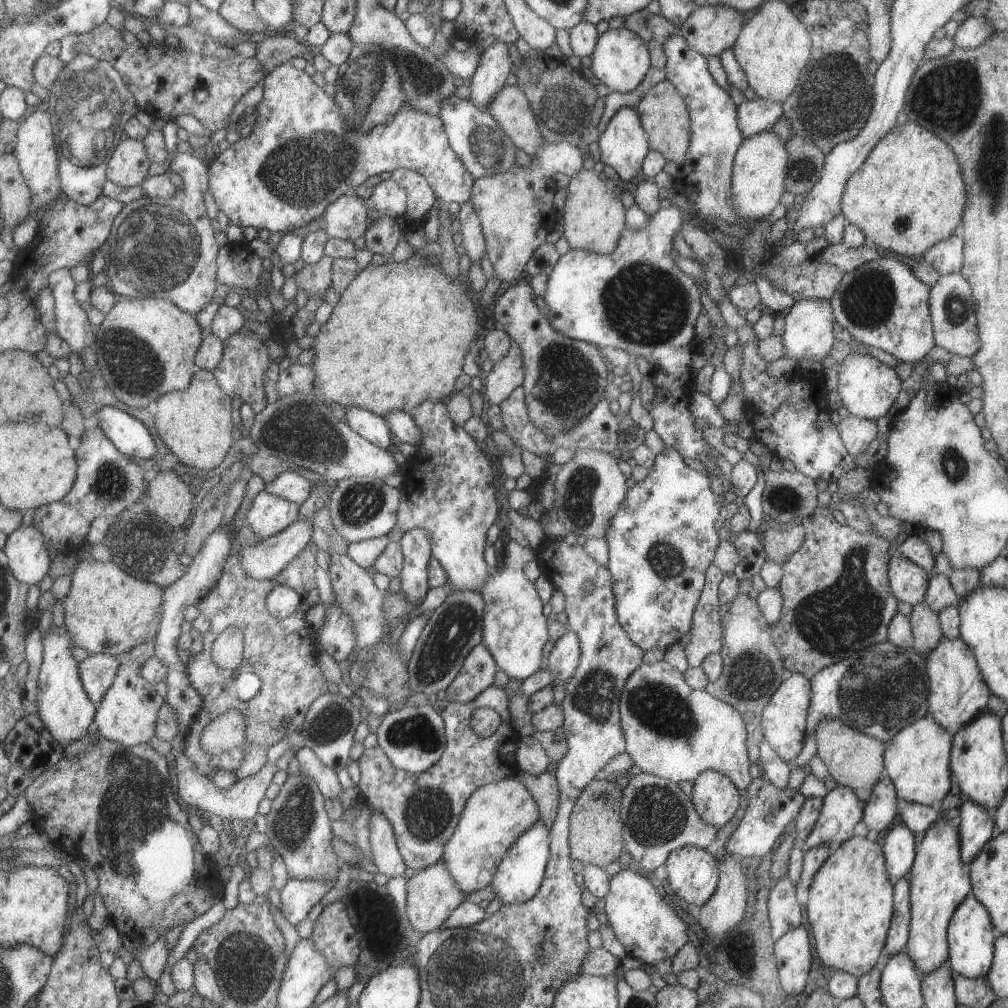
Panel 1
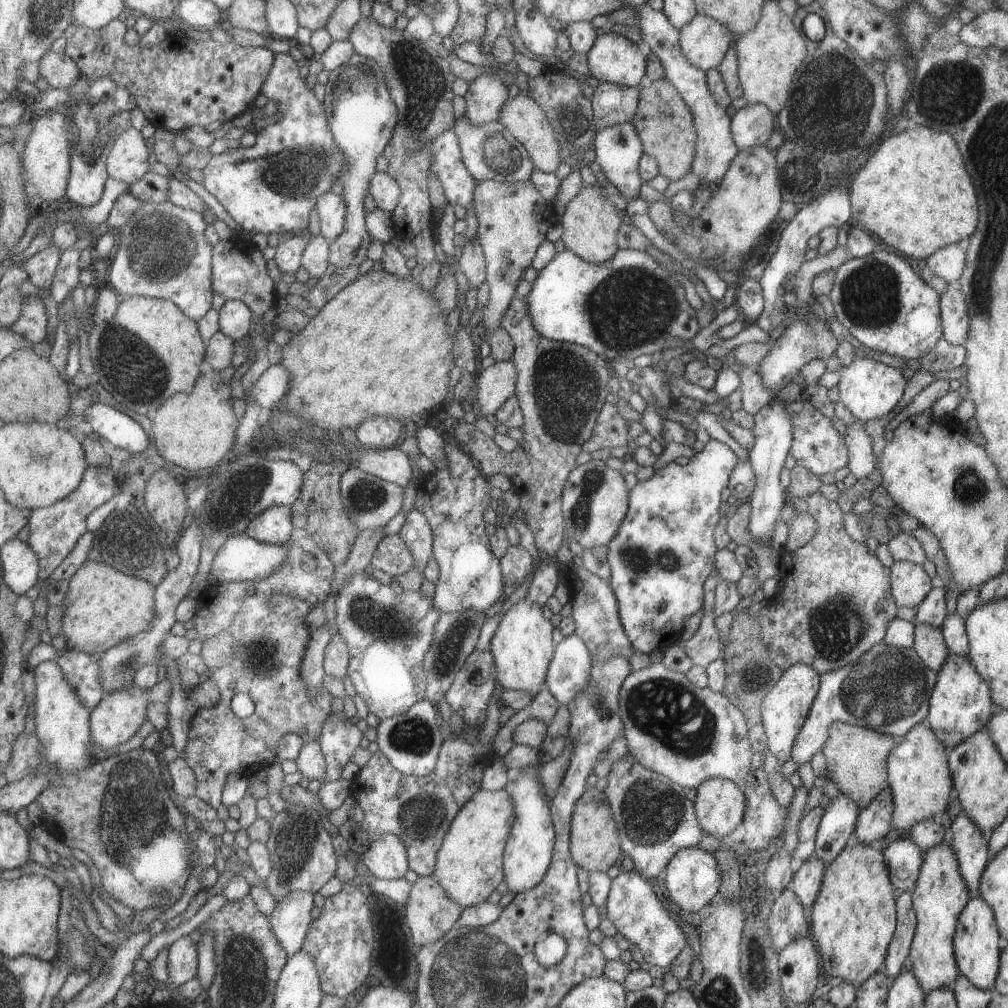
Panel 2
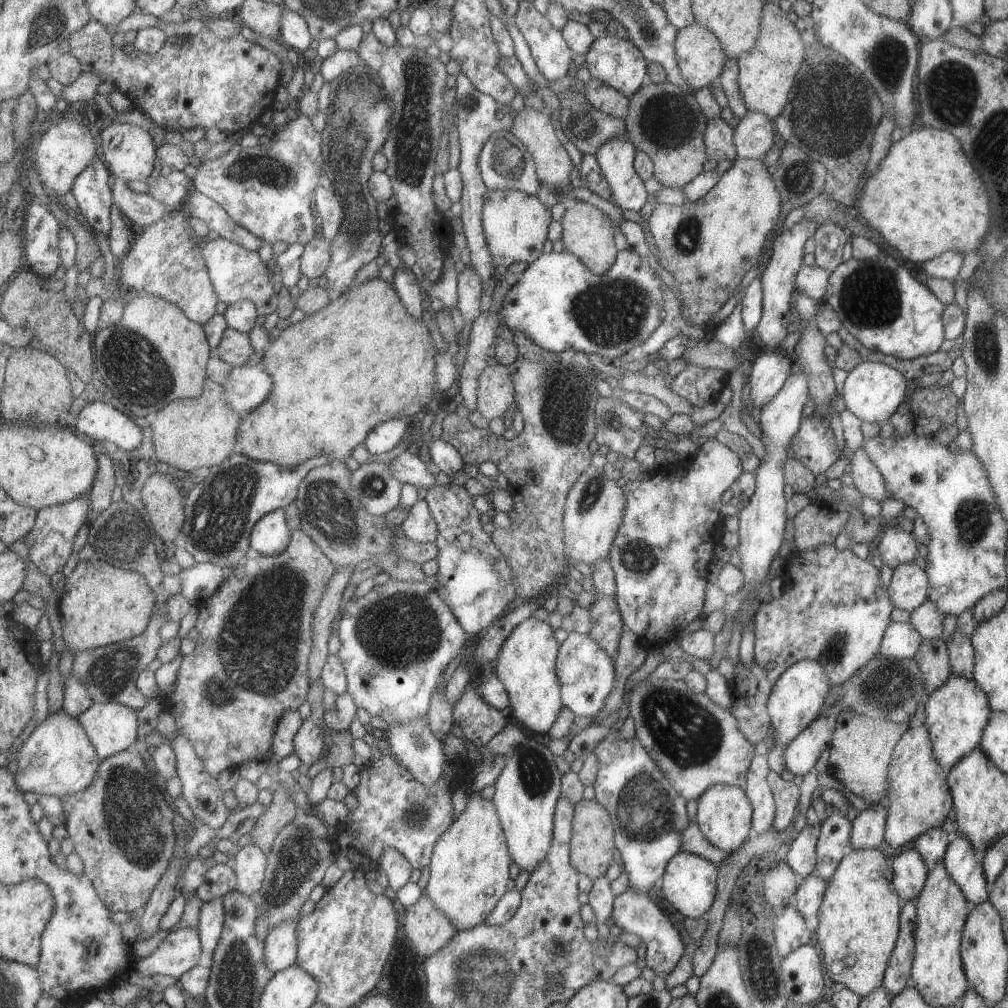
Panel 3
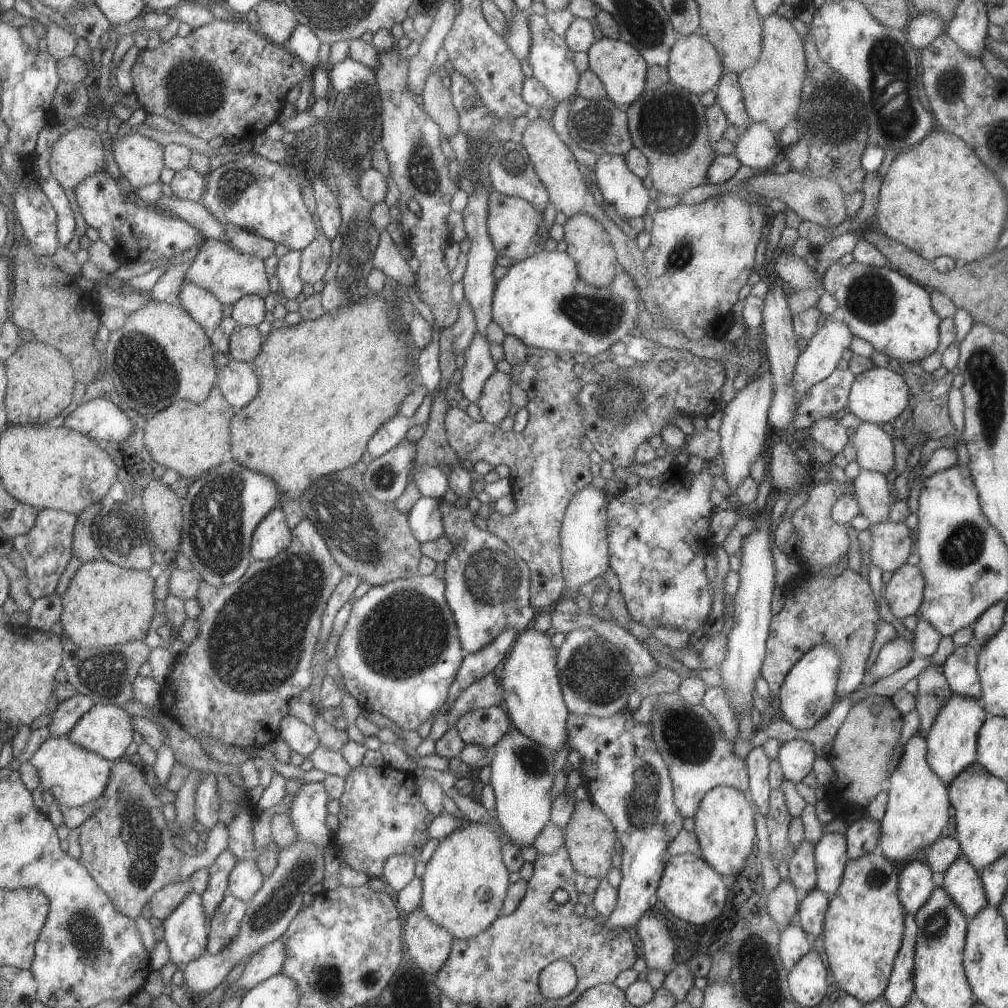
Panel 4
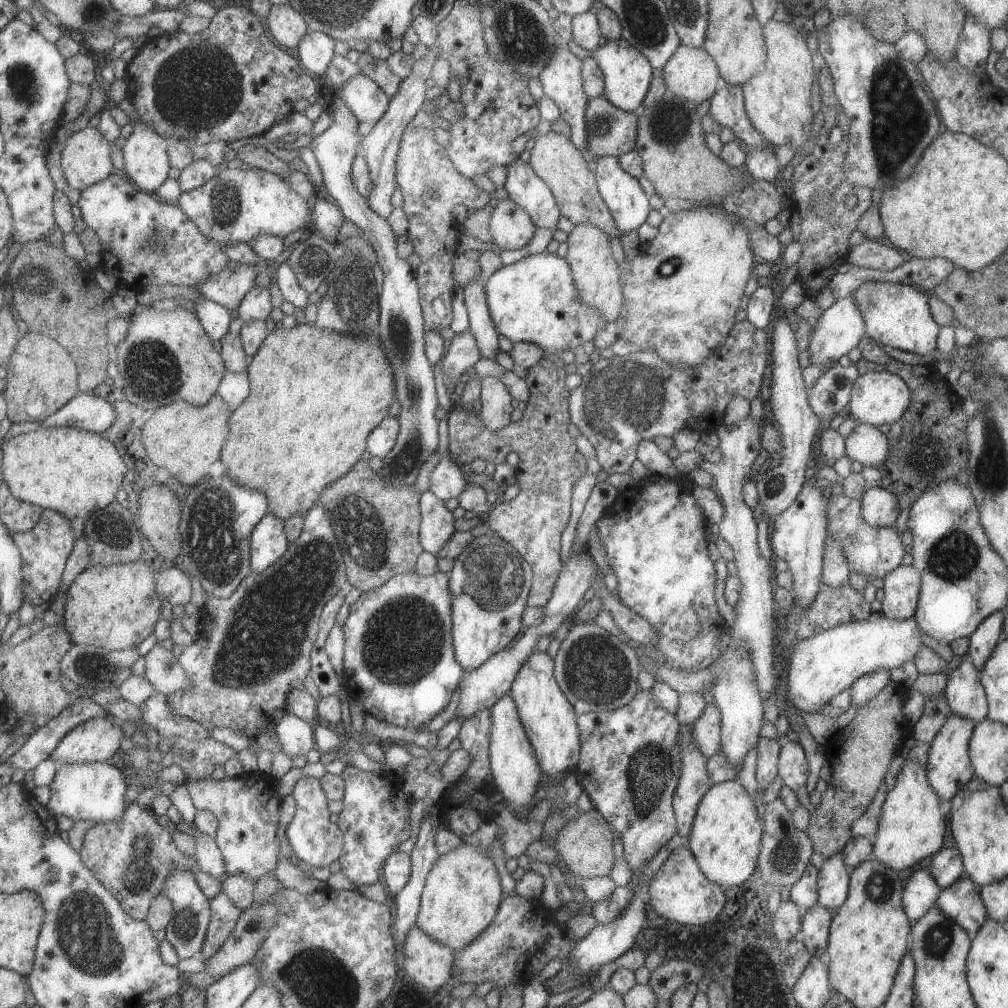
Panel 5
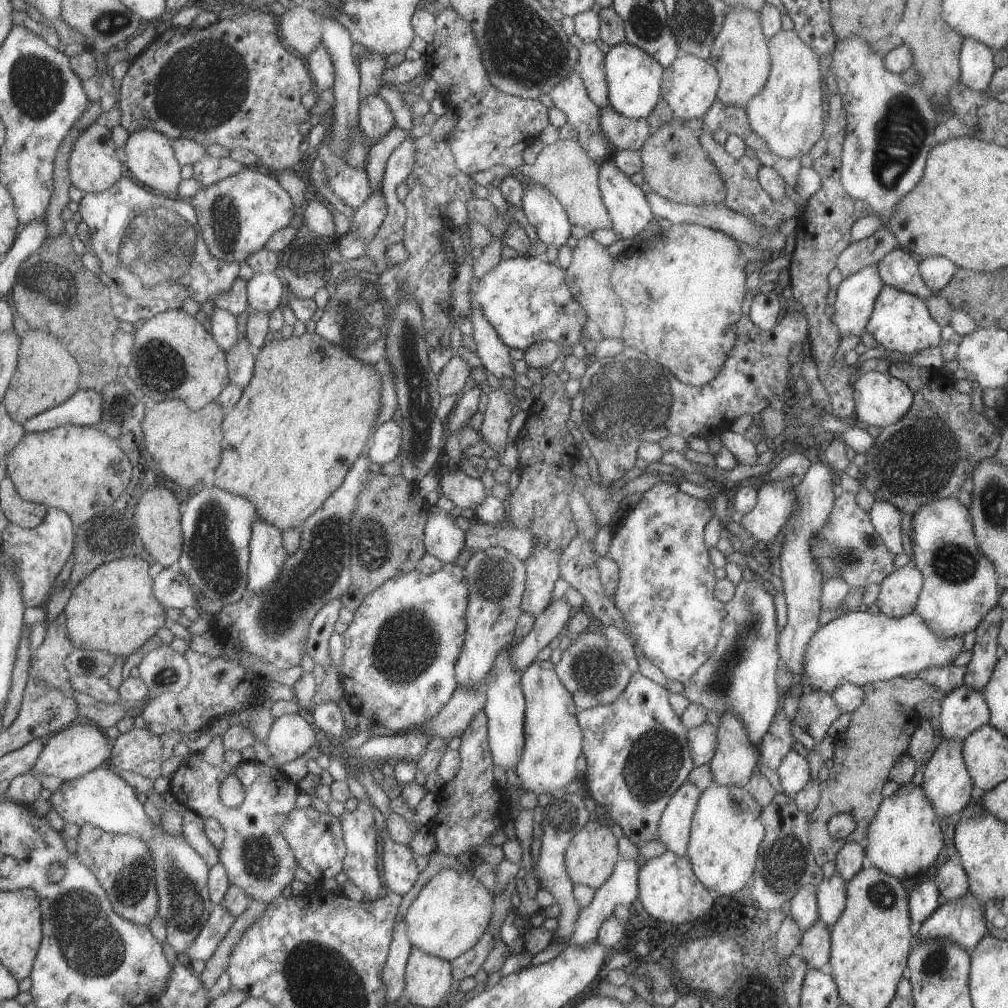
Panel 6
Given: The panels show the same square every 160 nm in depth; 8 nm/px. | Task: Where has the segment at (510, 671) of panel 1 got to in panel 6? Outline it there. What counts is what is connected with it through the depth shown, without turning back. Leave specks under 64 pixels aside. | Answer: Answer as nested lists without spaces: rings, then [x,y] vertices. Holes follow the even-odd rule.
[[[534,660],[520,672],[519,681],[524,696],[524,747],[514,772],[521,788],[556,798],[563,787],[575,778],[575,760],[582,749],[582,732],[576,717],[577,710],[572,696],[559,682],[554,673],[554,664]]]

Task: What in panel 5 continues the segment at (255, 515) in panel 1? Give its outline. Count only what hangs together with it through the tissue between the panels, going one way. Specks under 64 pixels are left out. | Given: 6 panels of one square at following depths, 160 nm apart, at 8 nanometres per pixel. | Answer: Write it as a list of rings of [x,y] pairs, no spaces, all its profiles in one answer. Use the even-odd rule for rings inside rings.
[[[271,512],[257,525],[251,535],[251,540],[253,572],[263,572],[274,565],[286,553],[286,550],[289,550],[291,543],[286,533],[286,521]]]

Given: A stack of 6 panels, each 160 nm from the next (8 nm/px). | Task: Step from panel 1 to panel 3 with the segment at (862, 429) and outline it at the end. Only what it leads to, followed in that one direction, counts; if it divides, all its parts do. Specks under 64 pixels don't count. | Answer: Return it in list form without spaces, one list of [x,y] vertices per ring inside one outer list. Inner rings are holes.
[[[858,447],[852,452],[850,458],[851,471],[850,477],[853,479],[854,488],[861,496],[869,497],[878,501],[886,499],[888,496],[883,478],[875,464],[867,457],[862,447]]]

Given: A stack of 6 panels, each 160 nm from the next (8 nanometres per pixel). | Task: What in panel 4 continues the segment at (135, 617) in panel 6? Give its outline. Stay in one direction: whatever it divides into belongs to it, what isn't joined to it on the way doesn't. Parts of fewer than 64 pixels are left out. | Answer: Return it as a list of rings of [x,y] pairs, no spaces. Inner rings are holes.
[[[103,558],[81,563],[63,594],[64,611],[58,629],[81,648],[122,645],[133,641],[145,641],[151,620],[155,615],[155,580],[147,570],[128,569]]]

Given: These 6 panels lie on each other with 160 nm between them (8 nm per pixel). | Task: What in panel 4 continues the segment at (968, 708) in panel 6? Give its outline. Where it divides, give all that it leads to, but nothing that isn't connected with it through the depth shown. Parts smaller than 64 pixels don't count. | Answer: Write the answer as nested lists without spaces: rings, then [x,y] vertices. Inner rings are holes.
[[[969,645],[954,646],[941,665],[949,688],[964,697],[980,698],[980,680],[976,671],[976,655]]]

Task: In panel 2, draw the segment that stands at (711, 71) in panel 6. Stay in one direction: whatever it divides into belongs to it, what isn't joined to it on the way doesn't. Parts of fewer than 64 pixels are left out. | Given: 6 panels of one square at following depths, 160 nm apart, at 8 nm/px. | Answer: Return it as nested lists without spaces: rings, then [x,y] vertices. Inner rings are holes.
[[[696,15],[678,31],[678,42],[683,56],[691,66],[707,72],[716,68],[734,38],[713,18]]]

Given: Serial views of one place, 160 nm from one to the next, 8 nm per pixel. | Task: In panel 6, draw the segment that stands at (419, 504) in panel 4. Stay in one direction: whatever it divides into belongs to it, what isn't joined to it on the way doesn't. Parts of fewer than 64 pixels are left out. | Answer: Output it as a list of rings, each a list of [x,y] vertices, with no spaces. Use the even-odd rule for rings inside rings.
[[[430,505],[422,541],[427,554],[442,563],[451,563],[464,547],[464,532],[453,523],[449,513],[437,505]]]

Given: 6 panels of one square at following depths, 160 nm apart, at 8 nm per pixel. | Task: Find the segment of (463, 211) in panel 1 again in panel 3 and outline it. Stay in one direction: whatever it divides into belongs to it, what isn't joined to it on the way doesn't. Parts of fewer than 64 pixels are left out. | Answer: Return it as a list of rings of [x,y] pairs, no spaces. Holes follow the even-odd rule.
[[[465,265],[462,272],[457,275],[457,310],[461,313],[463,322],[472,323],[480,314],[479,300],[482,294],[482,283],[479,276]]]

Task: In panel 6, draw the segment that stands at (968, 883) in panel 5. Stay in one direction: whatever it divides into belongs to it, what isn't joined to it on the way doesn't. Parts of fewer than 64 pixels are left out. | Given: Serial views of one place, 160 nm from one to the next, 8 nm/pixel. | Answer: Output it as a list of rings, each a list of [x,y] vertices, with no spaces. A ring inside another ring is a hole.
[[[969,892],[952,901],[943,901],[920,924],[917,939],[938,938],[971,950],[985,936],[986,920],[978,900]]]

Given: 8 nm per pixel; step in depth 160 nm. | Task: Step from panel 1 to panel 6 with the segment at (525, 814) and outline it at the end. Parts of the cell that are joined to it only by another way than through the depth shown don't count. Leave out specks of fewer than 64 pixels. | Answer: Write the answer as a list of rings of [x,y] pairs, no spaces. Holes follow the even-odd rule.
[[[441,869],[418,890],[404,914],[413,947],[451,962],[479,940],[491,923],[494,895],[473,877],[473,872]]]

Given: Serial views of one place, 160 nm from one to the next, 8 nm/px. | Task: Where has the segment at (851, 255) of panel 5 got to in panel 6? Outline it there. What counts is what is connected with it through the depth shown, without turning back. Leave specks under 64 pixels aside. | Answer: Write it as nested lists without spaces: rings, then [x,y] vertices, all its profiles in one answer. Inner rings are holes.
[[[895,247],[876,262],[876,267],[884,285],[895,287],[925,300],[934,292],[922,283],[917,263],[914,255],[900,247]]]

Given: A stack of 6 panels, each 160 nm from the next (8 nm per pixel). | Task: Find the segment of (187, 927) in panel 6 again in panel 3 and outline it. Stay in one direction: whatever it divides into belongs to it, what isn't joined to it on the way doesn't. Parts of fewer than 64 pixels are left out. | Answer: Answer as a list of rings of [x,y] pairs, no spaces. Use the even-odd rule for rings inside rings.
[[[59,708],[57,714],[50,710],[48,717],[36,727],[17,753],[17,784],[19,790],[41,795],[65,798],[83,792],[95,782],[104,761],[87,736],[79,718]],[[198,928],[170,932],[156,952],[139,960],[137,970],[146,976],[168,975],[179,983],[180,979],[199,964],[203,946]]]

